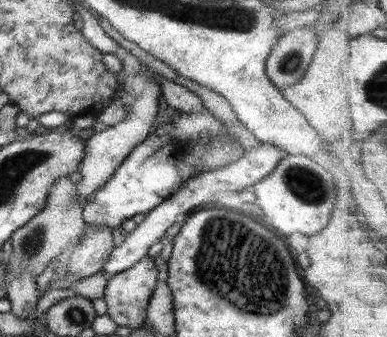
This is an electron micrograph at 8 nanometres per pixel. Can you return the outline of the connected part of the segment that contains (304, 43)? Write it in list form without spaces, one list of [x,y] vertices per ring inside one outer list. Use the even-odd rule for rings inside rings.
[[[308,27],[282,33],[265,62],[264,73],[277,89],[294,85],[308,68],[316,52],[317,36]]]

